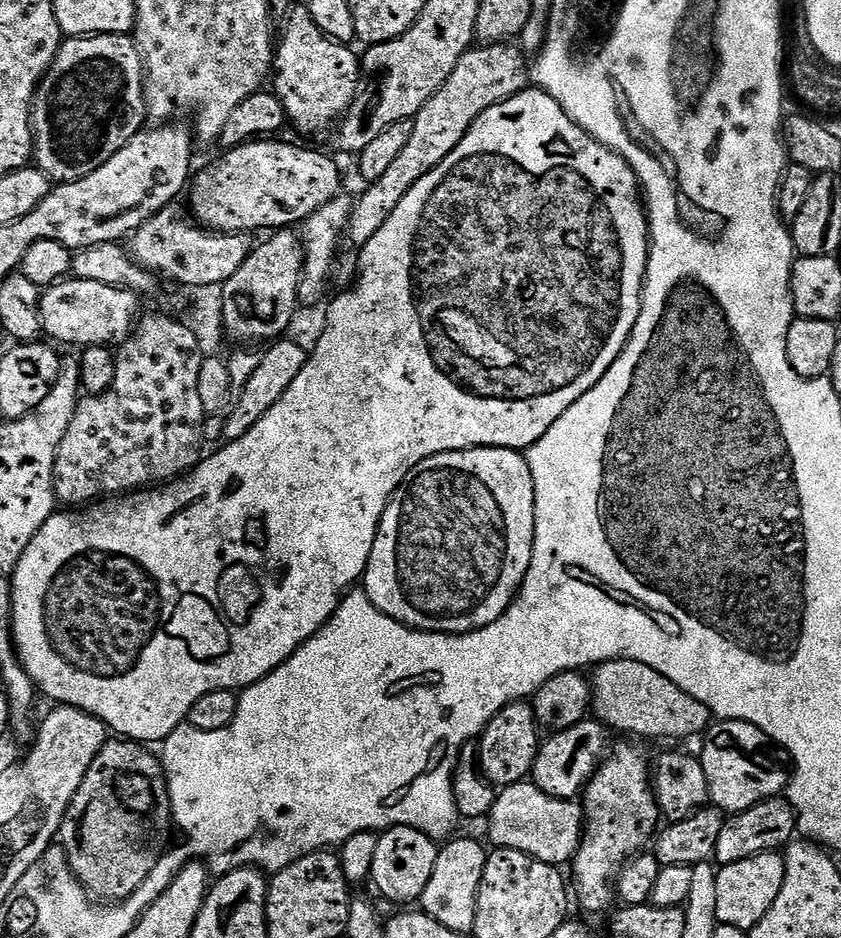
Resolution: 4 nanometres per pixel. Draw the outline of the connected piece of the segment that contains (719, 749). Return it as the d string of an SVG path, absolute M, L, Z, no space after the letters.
M722 720L713 723L703 733L703 740L704 745L698 749L698 755L702 770L706 770L706 782L710 786L708 798L721 812L735 814L750 810L750 806L779 797L787 789L789 769L784 769L780 761L781 753L767 734L758 730L758 726L741 720Z

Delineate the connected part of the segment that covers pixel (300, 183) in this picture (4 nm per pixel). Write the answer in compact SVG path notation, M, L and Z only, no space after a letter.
M261 138L250 140L237 148L227 149L224 160L212 164L195 173L190 184L192 192L192 212L197 225L214 232L255 233L255 228L267 230L288 230L303 225L326 202L341 195L340 168L324 152L312 148L299 148L296 144L283 144L280 138Z

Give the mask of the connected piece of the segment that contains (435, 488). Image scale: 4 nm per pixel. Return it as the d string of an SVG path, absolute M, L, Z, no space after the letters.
M467 448L457 452L434 454L414 470L410 470L404 487L396 491L391 502L380 519L378 534L374 538L374 550L370 550L370 562L362 577L362 590L390 618L408 624L412 628L420 628L423 632L473 632L479 628L490 626L490 622L498 622L502 614L516 599L520 587L524 584L526 574L532 561L532 547L536 533L536 487L530 474L528 457L523 451L514 448Z

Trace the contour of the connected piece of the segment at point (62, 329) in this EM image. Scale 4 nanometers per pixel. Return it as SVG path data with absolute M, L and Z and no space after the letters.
M65 278L60 283L50 284L43 289L40 298L40 323L43 335L57 345L77 344L77 349L80 350L93 344L119 346L131 336L133 328L138 323L138 317L142 312L140 300L141 297L137 293L129 292L127 288Z

